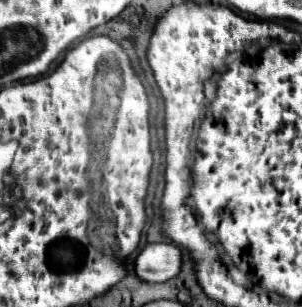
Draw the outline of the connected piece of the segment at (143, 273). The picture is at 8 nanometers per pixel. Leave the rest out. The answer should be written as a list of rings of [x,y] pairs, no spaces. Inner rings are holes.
[[[159,242],[147,244],[135,258],[135,274],[145,282],[167,282],[179,274],[181,252],[177,246]]]

